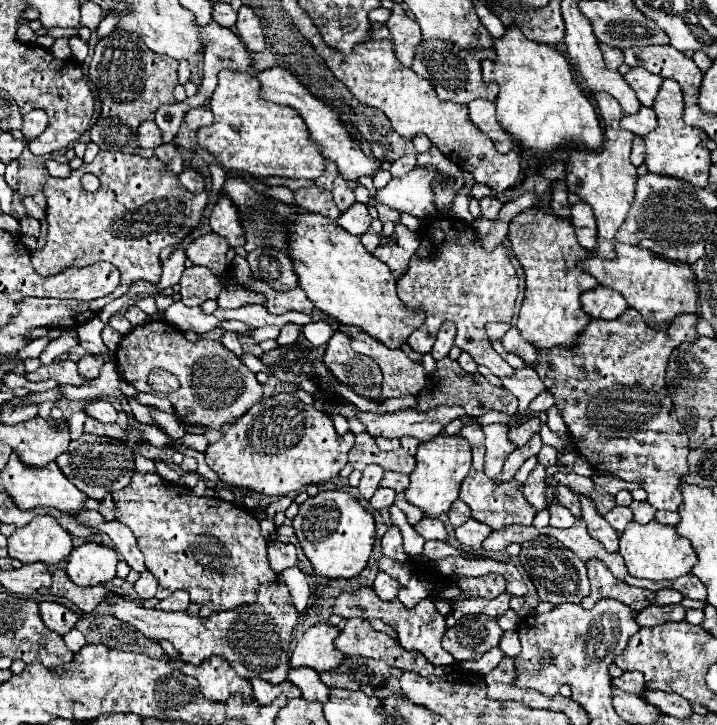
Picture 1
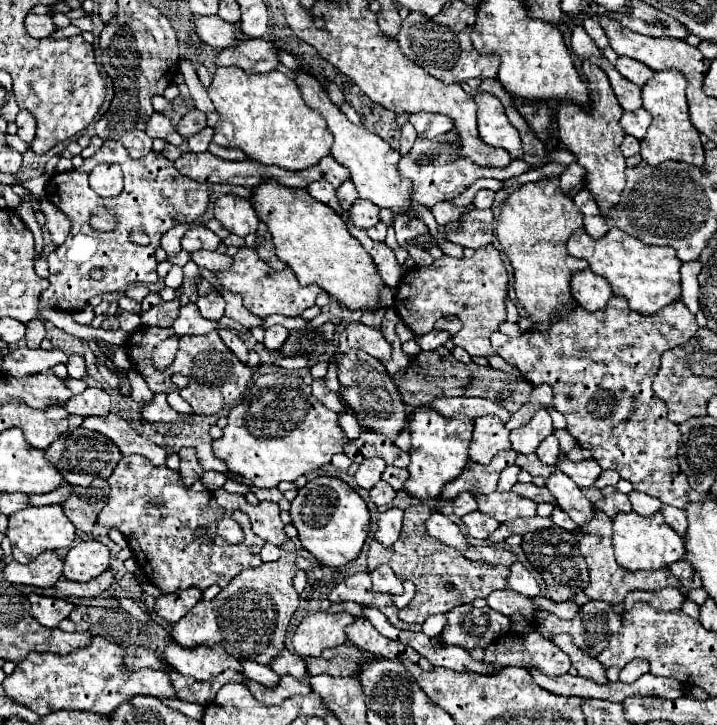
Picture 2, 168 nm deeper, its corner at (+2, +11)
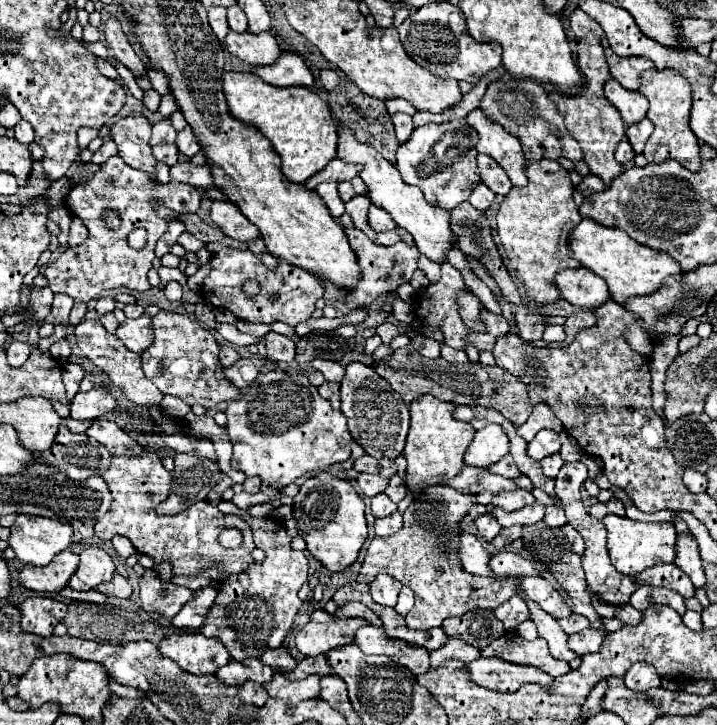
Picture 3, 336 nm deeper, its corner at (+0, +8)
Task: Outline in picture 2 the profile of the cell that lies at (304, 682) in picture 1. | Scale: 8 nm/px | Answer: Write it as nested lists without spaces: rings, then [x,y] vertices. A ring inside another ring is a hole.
[[[287,648],[279,652],[279,656],[269,664],[269,668],[273,672],[277,672],[279,676],[289,674],[293,678],[303,678],[307,676],[307,668],[305,668],[305,660],[297,654],[291,654]]]

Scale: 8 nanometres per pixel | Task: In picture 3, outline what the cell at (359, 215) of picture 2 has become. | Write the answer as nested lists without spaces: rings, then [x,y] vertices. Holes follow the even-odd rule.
[[[371,205],[369,207],[369,227],[373,231],[389,231],[389,229],[395,229],[395,221],[387,215],[387,211]]]

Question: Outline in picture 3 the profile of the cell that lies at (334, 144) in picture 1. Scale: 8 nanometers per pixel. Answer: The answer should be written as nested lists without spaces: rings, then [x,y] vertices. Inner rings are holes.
[[[337,119],[337,133],[339,133],[339,143],[337,143],[337,159],[341,159],[347,165],[361,165],[359,177],[365,181],[367,185],[367,195],[371,199],[373,205],[385,209],[399,227],[403,227],[405,231],[409,231],[419,247],[419,251],[429,257],[431,261],[443,263],[443,255],[445,251],[451,249],[451,229],[449,229],[449,211],[441,209],[441,207],[433,207],[425,201],[423,191],[419,191],[419,187],[407,185],[401,181],[401,175],[397,171],[397,167],[387,161],[375,147],[371,147],[369,143],[361,143],[357,141],[355,133],[345,127],[345,123],[341,123]]]

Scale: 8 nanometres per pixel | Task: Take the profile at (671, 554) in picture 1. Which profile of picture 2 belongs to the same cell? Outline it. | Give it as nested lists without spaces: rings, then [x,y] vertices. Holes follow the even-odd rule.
[[[637,512],[617,514],[613,518],[613,548],[617,564],[627,570],[659,570],[685,556],[685,544],[681,536],[669,524],[665,524],[661,512],[649,518],[643,518]]]

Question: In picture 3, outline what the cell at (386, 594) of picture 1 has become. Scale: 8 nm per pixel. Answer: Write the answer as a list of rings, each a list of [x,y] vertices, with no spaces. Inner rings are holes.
[[[381,573],[381,575],[375,577],[375,581],[369,587],[371,587],[371,597],[373,597],[375,603],[387,605],[387,607],[395,607],[399,591],[401,591],[403,585],[397,579],[393,579],[391,575]]]

